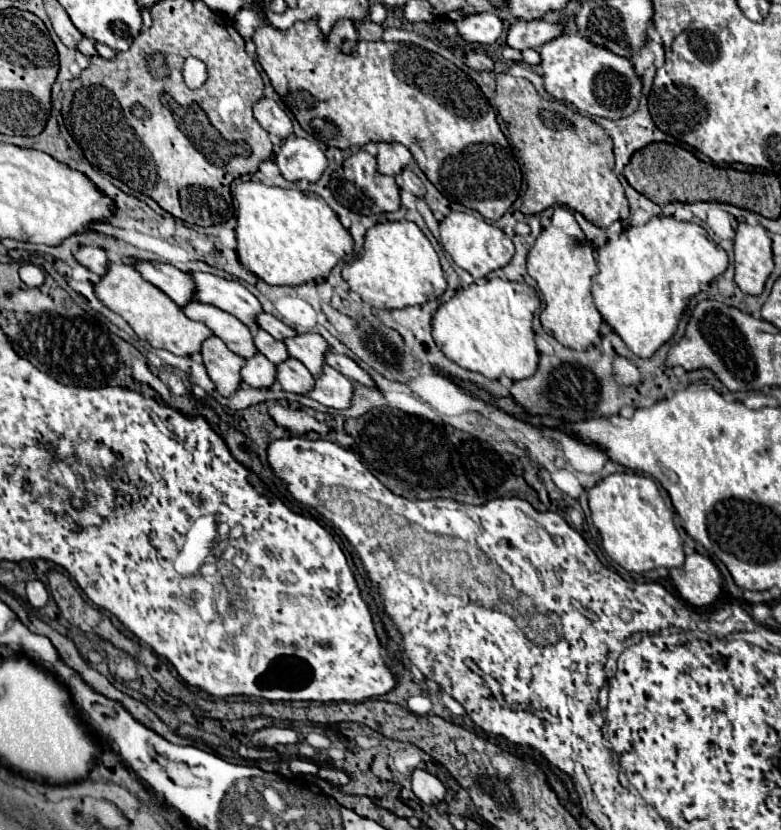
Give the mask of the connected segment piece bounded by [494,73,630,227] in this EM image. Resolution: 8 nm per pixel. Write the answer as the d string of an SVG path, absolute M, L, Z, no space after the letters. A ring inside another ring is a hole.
M500 73L496 79L496 109L504 119L510 139L514 147L520 151L520 160L526 181L526 192L520 211L526 215L536 215L552 205L566 205L572 211L582 213L592 225L608 227L614 221L622 221L630 215L628 201L624 195L624 187L614 173L614 153L612 153L612 139L604 133L602 127L596 127L590 119L576 113L576 109L560 103L560 101L546 101L540 99L534 85L528 79L512 77Z

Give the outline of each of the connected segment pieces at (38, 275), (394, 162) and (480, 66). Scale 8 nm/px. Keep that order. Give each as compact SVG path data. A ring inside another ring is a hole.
M28 263L20 267L20 279L28 285L28 287L40 287L44 283L44 275L40 271L40 267Z
M378 143L376 161L380 173L398 175L412 161L412 153L400 143Z
M470 53L466 63L476 71L492 71L494 69L494 61L484 53Z

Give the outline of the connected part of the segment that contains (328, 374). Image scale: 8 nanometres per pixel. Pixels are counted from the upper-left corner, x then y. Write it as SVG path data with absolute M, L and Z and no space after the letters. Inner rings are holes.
M326 365L324 371L318 377L314 377L314 389L308 393L308 397L326 407L346 409L350 407L352 393L352 381Z

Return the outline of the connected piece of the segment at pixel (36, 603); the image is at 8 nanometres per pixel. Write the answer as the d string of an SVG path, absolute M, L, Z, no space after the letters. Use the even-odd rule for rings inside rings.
M28 581L26 583L26 597L32 607L44 607L48 603L48 589L40 581Z

